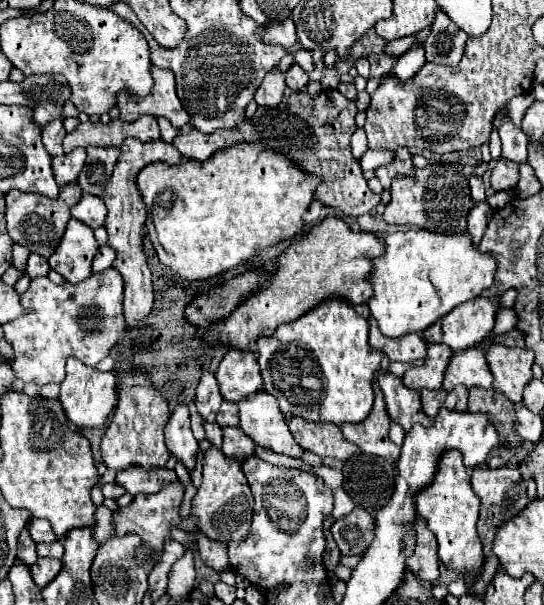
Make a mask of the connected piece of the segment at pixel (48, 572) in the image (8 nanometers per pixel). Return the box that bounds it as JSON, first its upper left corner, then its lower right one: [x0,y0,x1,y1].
[31,558,63,588]

